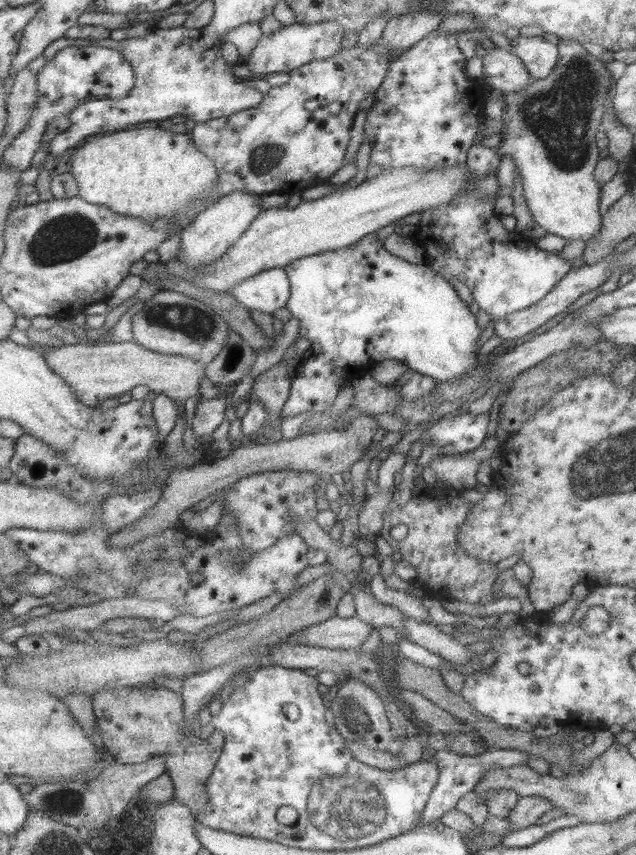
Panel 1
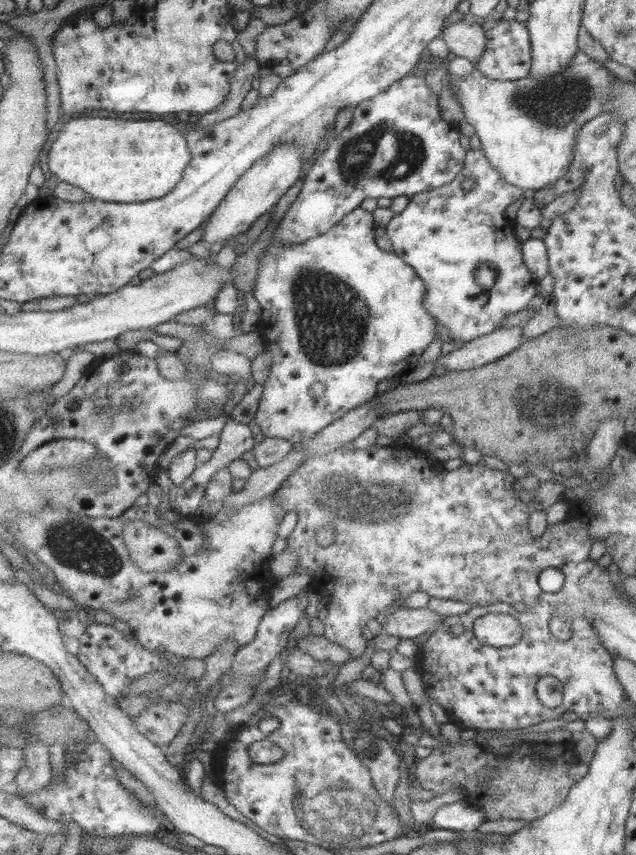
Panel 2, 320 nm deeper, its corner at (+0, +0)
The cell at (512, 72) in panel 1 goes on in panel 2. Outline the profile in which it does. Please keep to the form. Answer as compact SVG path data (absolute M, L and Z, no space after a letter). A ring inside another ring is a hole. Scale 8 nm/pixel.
M456 21L443 29L445 34L441 37L445 40L448 52L453 52L470 60L479 60L485 44L485 33L481 25L469 21Z

